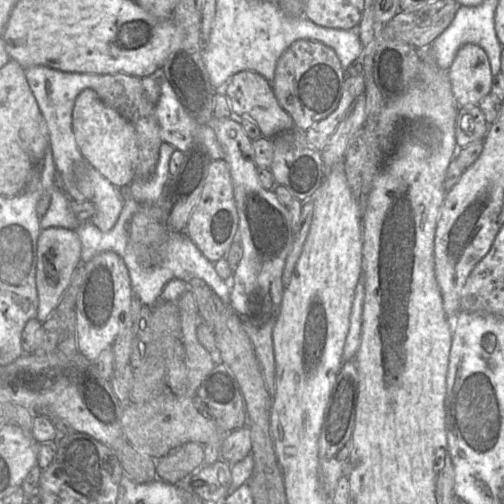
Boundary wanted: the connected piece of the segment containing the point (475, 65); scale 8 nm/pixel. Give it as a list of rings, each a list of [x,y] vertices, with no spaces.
[[[463,45],[447,73],[459,107],[478,105],[491,92],[493,75],[490,62],[478,45]]]

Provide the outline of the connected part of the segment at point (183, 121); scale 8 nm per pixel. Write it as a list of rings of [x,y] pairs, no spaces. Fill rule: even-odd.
[[[162,77],[155,114],[162,142],[181,152],[194,144],[202,144],[210,160],[224,160],[224,152],[209,125],[199,125],[185,112],[172,87]]]

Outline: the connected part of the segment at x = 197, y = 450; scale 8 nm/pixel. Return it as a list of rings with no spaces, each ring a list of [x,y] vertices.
[[[187,442],[155,460],[156,478],[176,485],[203,465],[204,445]]]

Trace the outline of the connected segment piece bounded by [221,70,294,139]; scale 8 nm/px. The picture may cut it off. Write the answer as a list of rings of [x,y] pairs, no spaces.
[[[244,70],[235,73],[221,89],[229,102],[231,117],[247,117],[257,124],[261,136],[271,139],[276,134],[294,128],[293,119],[279,105],[271,83],[260,74]]]

